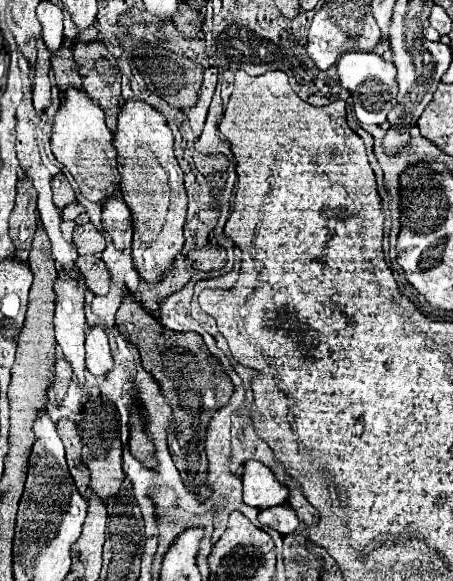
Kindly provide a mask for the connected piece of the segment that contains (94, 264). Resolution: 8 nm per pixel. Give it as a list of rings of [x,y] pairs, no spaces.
[[[87,254],[87,256],[79,256],[79,260],[75,262],[77,268],[83,272],[85,282],[89,284],[89,290],[97,296],[105,296],[109,292],[109,270],[105,266],[105,262],[101,260],[99,254]]]

